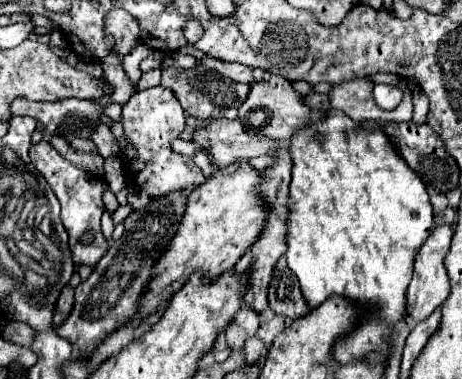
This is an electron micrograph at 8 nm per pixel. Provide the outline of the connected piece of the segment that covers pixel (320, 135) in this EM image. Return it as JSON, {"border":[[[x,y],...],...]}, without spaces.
{"border":[[[339,109],[325,111],[321,121],[311,121],[297,131],[291,137],[289,153],[293,169],[289,183],[287,263],[297,275],[309,307],[319,307],[331,295],[367,303],[367,311],[355,331],[337,341],[333,349],[339,363],[365,359],[371,351],[381,351],[389,357],[393,323],[405,317],[405,293],[411,281],[413,257],[433,229],[433,209],[425,183],[421,183],[415,171],[409,171],[407,163],[397,159],[397,151],[389,147],[389,139],[381,131],[361,131],[361,123]]]}

